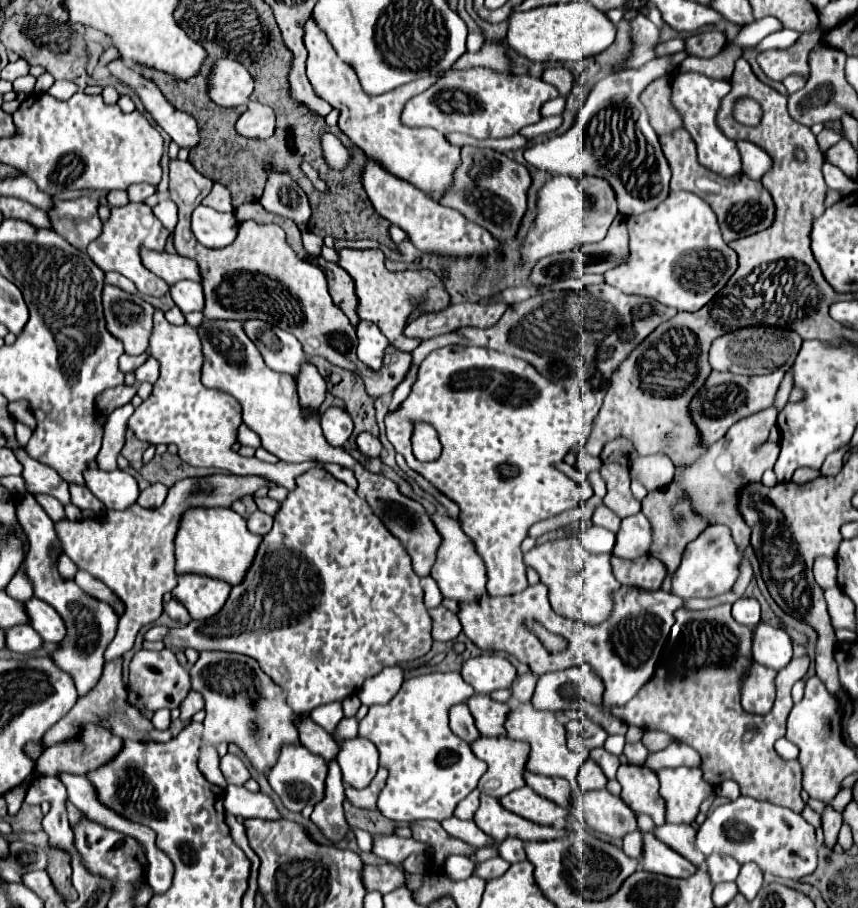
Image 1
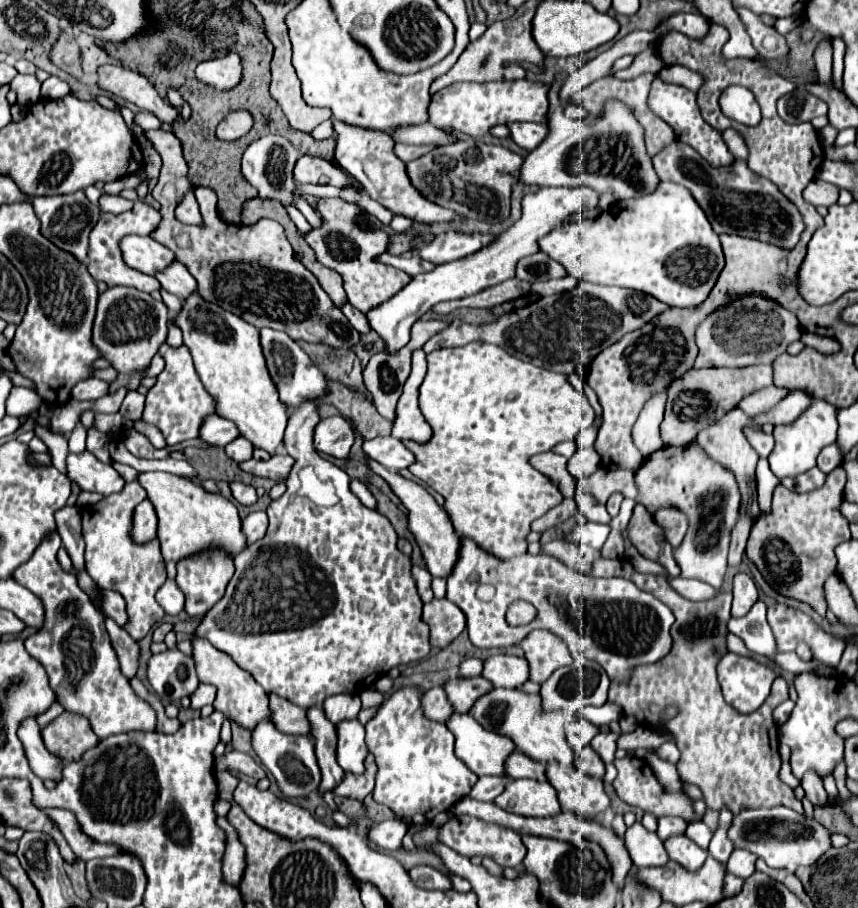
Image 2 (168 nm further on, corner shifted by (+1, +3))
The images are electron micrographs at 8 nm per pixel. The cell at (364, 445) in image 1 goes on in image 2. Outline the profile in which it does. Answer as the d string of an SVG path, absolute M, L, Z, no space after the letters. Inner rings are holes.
M378 436L378 438L366 440L364 442L364 452L372 460L386 466L388 470L394 470L394 468L400 470L400 468L406 468L414 462L414 454L410 450L406 450L402 446L402 442L392 438L392 436Z

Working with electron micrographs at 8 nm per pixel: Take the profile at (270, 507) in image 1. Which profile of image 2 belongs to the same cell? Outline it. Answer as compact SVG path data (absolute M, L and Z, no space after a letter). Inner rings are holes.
M232 482L230 488L232 488L234 498L240 504L250 506L250 504L256 504L258 502L258 494L256 494L256 488L254 486L248 486L248 484L242 484L242 482Z

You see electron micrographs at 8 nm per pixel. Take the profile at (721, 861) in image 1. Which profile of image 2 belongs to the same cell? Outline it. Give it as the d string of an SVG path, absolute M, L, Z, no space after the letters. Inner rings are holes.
M724 808L720 812L720 824L718 824L718 828L716 828L716 832L714 832L712 840L710 840L710 846L708 846L710 856L716 858L722 866L726 866L726 862L728 862L732 850L734 850L730 838L726 836L726 830L730 826L730 820L732 820L732 812L728 808Z

